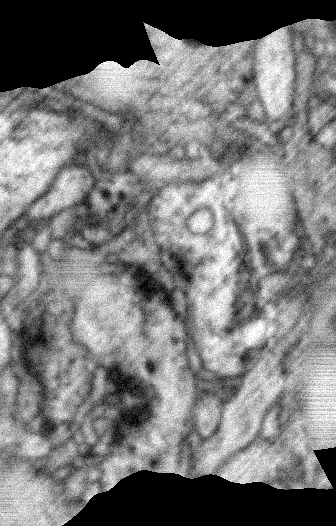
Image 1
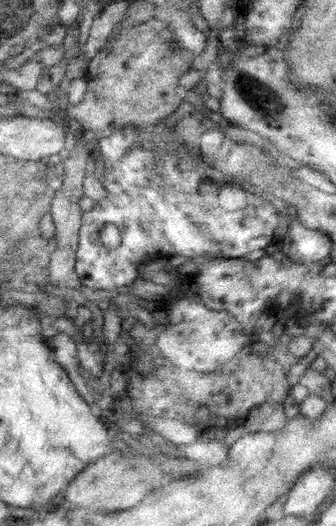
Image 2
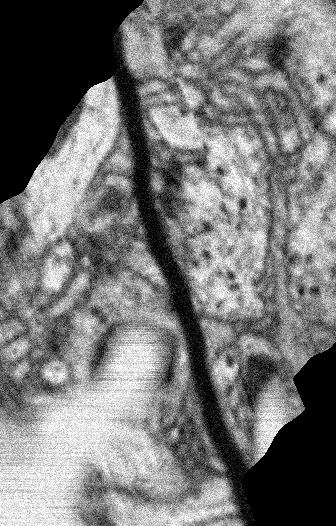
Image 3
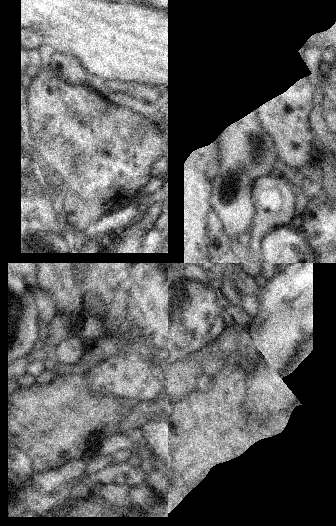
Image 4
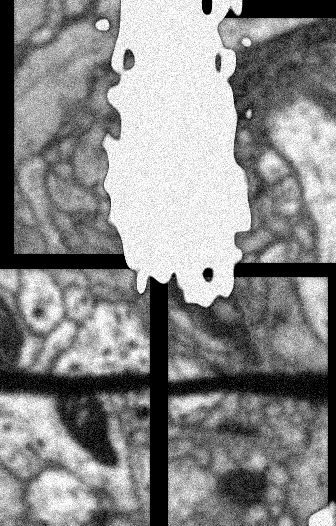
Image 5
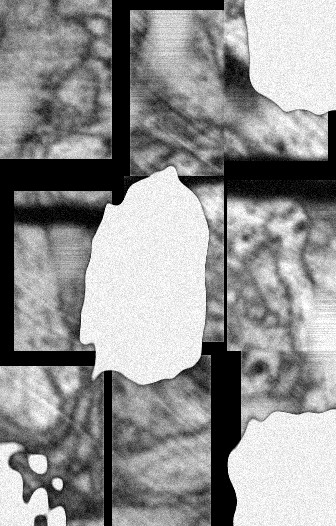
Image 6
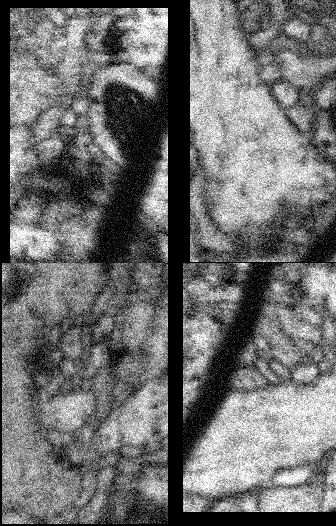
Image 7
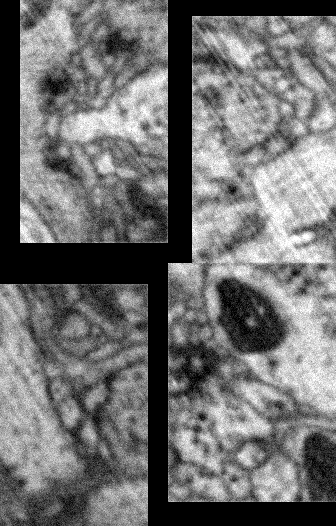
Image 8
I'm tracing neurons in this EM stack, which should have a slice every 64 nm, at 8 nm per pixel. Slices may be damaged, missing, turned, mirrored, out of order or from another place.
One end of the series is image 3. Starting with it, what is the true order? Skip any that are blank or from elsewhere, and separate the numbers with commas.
3, 6, 5, 8, 7, 4, 2, 1

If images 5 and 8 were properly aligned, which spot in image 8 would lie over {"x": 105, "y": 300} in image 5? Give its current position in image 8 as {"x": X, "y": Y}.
{"x": 203, "y": 472}

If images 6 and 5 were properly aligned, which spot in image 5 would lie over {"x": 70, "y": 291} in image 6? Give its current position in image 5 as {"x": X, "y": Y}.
{"x": 308, "y": 252}

